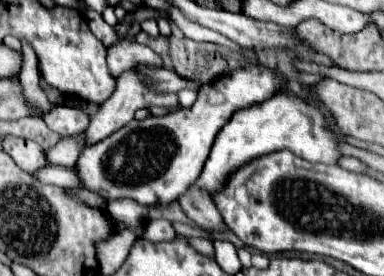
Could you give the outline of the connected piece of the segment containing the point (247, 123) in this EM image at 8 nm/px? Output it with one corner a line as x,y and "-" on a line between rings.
276,94
258,106
238,110
222,126
222,130
216,136
210,158
198,178
198,188
206,194
214,194
224,186
228,172
236,170
244,162
250,162
252,158
276,150
290,150
308,162
322,162
328,166
336,166
342,156
338,150
338,140
332,134
332,128
328,126
324,114
316,106
296,96

